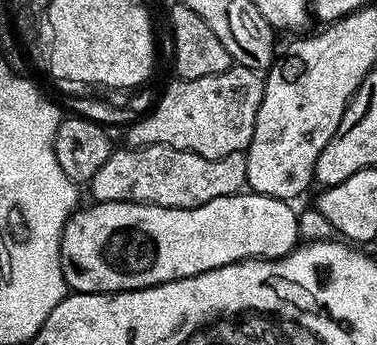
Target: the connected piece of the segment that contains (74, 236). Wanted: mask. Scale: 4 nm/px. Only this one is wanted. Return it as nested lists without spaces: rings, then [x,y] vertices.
[[[239,193],[228,197],[216,197],[216,201],[208,201],[204,205],[192,209],[172,209],[171,207],[161,207],[151,203],[100,203],[94,201],[89,205],[91,207],[79,206],[62,230],[62,272],[66,278],[67,288],[79,295],[104,295],[116,291],[139,291],[145,287],[155,287],[161,283],[167,283],[173,279],[183,279],[200,273],[208,273],[212,269],[220,269],[224,265],[232,265],[245,259],[279,259],[294,250],[300,243],[300,238],[298,239],[298,215],[290,208],[293,206],[287,200],[268,197],[267,195]]]

